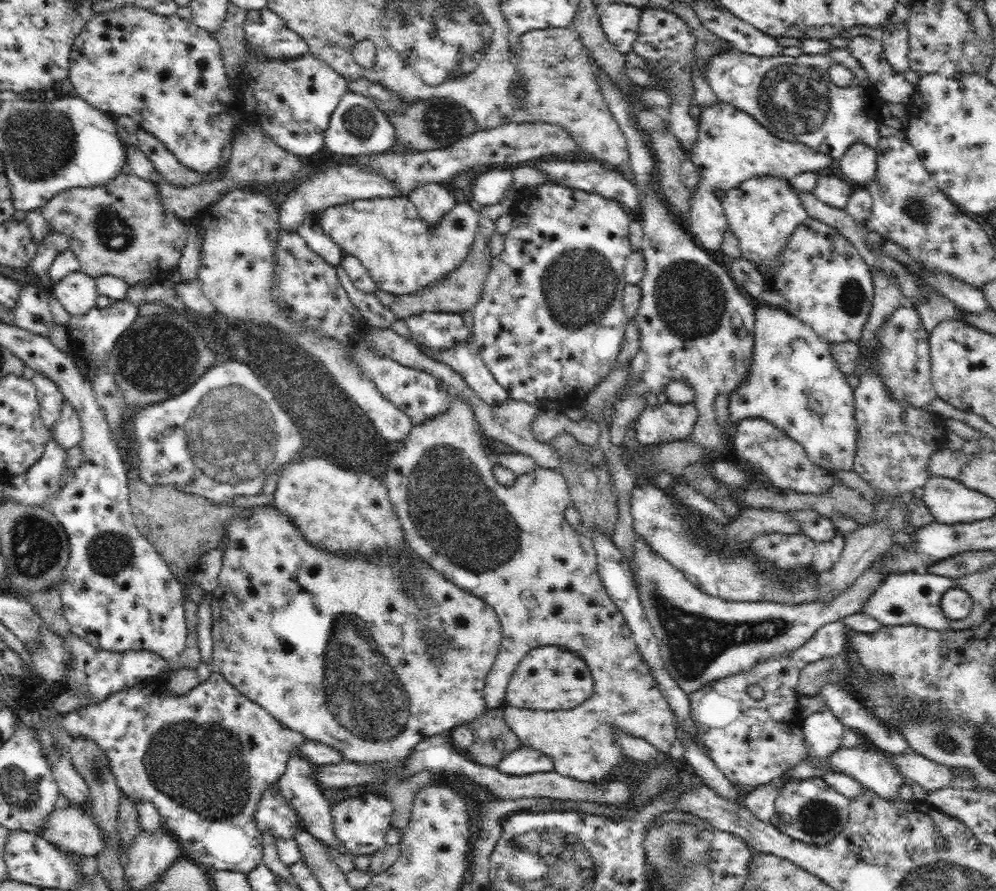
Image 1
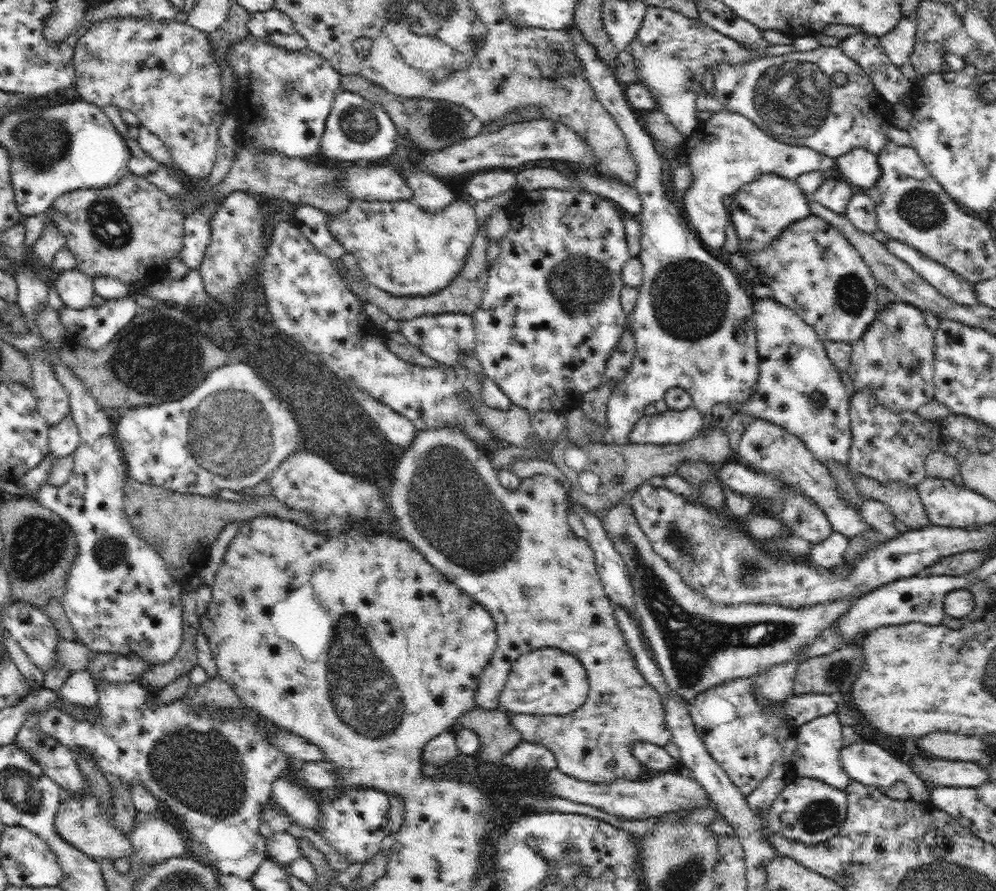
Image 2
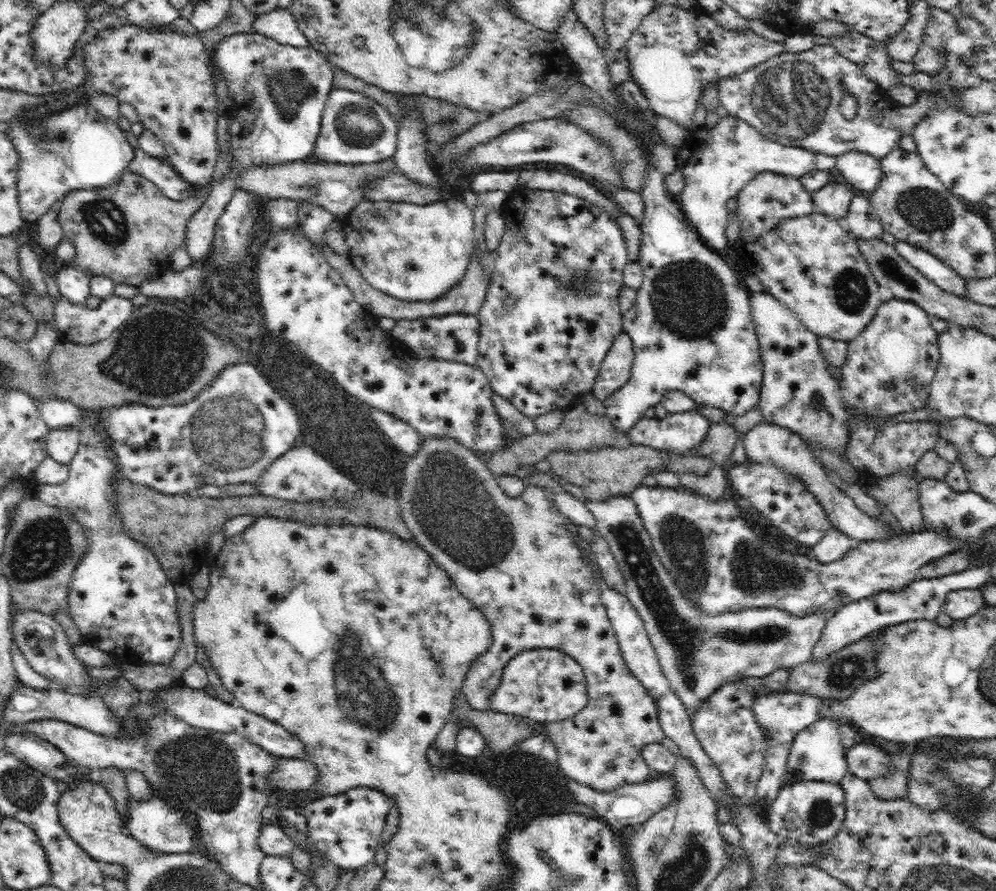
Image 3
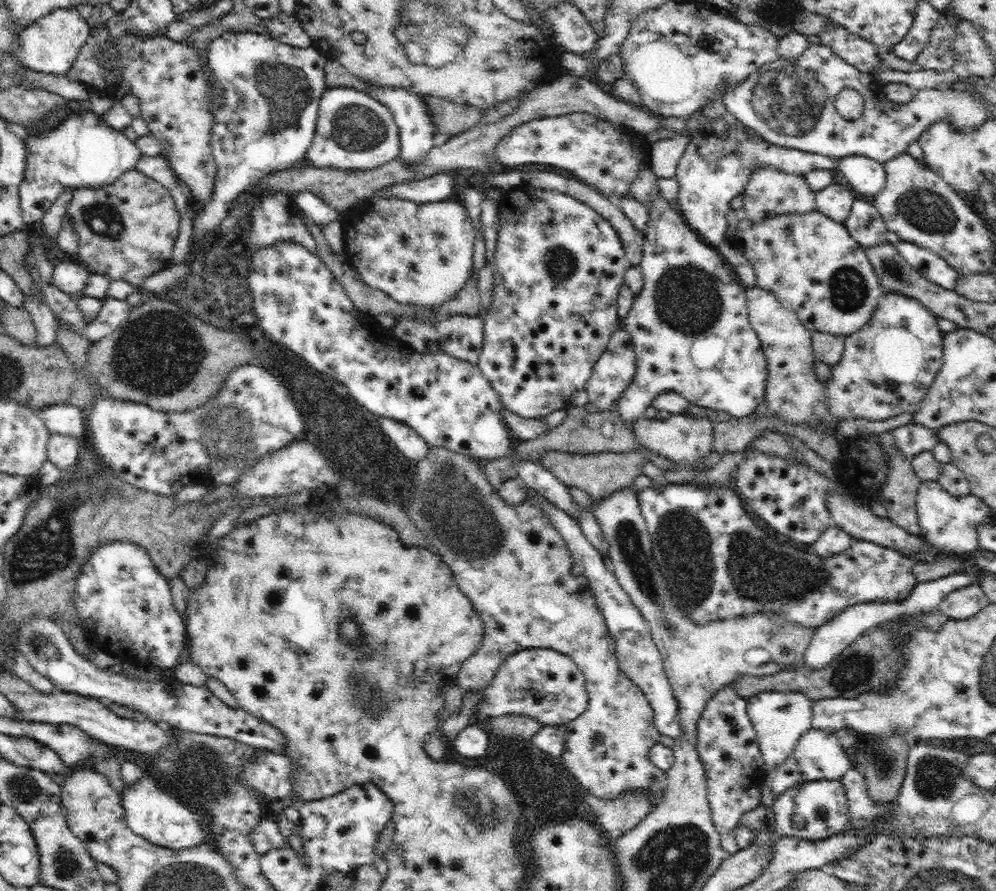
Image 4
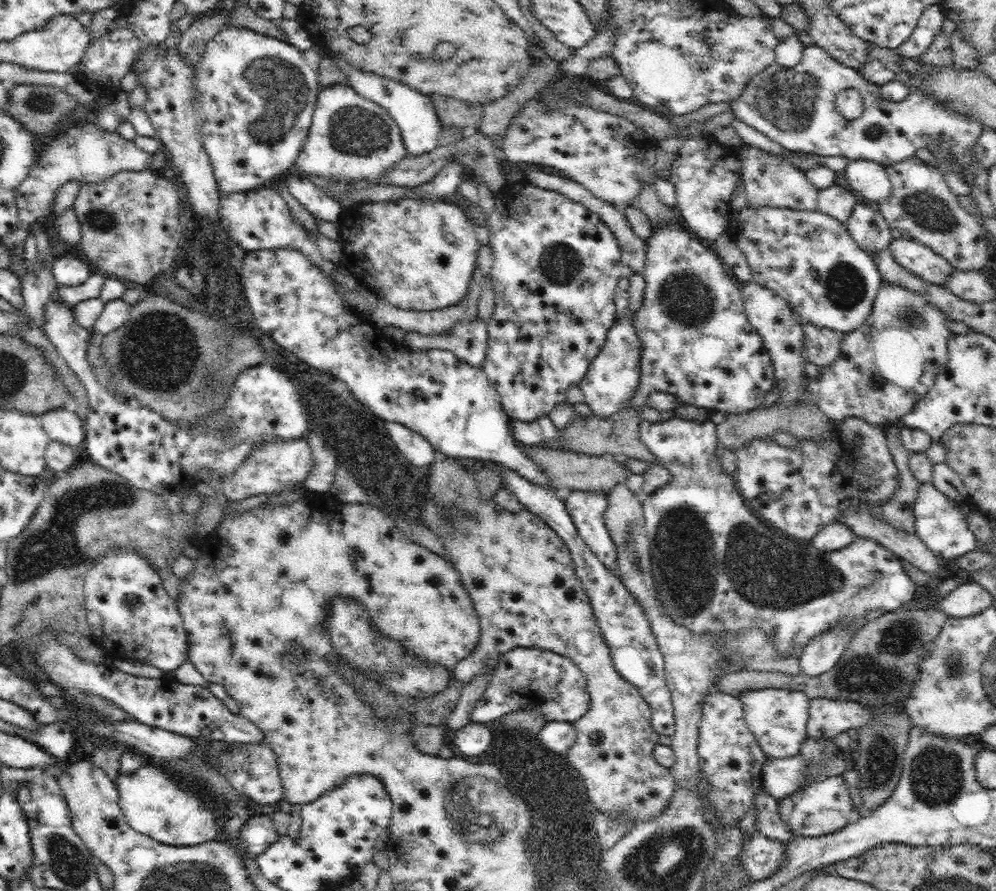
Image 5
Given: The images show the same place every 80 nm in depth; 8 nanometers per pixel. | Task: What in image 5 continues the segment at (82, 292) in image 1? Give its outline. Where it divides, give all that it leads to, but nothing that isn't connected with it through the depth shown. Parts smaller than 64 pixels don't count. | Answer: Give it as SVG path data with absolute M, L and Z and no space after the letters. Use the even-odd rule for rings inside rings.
M64 255L54 260L51 266L56 286L76 286L88 280L92 268L81 255Z

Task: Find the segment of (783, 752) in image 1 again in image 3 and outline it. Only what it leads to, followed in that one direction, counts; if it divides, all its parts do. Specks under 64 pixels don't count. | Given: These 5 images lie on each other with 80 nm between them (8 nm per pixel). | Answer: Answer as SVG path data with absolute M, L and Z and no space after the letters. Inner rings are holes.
M778 668L763 677L744 677L737 681L730 681L723 684L716 692L710 694L704 702L700 702L698 710L691 717L691 725L696 733L696 738L700 741L702 748L706 751L708 758L718 766L720 774L723 776L724 782L728 784L727 790L732 796L740 800L742 805L751 808L751 803L756 795L757 782L761 779L765 758L767 757L767 742L769 736L763 730L763 726L759 725L756 715L753 711L755 698L766 693L785 693L786 682L788 682L788 668Z

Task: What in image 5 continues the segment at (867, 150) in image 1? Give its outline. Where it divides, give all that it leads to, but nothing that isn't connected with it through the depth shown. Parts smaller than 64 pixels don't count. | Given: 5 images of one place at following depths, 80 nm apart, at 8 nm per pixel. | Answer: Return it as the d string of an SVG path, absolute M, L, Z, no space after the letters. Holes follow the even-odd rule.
M850 160L845 168L846 178L850 188L860 198L866 198L868 203L880 204L888 198L892 183L885 165L872 160Z

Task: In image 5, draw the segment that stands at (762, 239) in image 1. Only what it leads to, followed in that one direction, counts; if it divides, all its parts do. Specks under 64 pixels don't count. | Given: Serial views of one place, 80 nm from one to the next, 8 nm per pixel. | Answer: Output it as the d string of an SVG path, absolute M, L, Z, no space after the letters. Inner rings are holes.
M742 145L741 172L750 206L817 210L818 189L808 180L804 171L784 161L781 155L772 155L772 153L751 145Z

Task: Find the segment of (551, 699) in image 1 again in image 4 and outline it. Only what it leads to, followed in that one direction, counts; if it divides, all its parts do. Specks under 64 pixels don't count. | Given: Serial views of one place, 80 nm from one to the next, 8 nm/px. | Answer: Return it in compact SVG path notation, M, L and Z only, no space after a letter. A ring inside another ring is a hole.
M550 648L524 649L508 655L483 690L476 720L517 714L538 719L543 725L564 725L578 718L589 703L584 673L565 654Z

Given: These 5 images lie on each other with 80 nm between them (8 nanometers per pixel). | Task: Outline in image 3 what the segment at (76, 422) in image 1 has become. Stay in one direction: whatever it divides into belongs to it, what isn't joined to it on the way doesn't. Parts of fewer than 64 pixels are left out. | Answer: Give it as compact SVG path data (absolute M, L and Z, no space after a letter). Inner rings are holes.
M77 427L49 429L47 450L49 458L59 464L70 465L72 458L77 454L80 431Z

